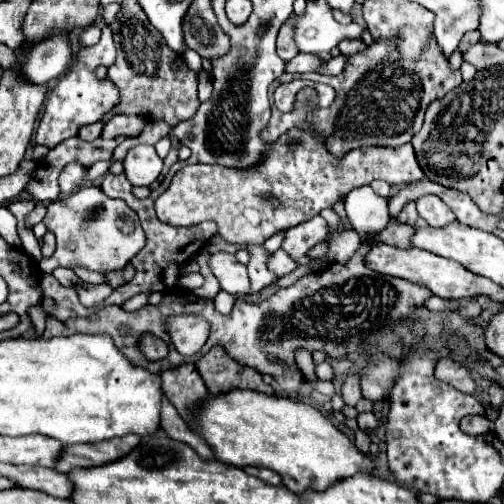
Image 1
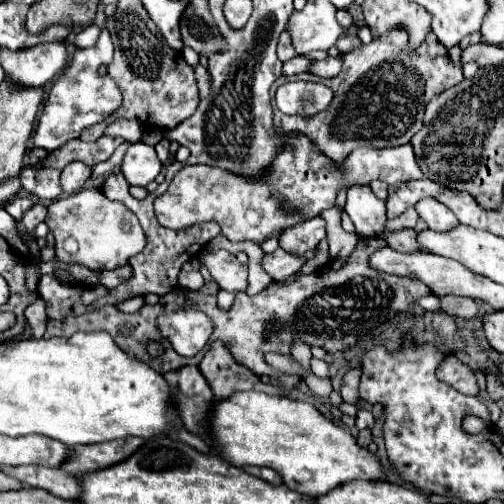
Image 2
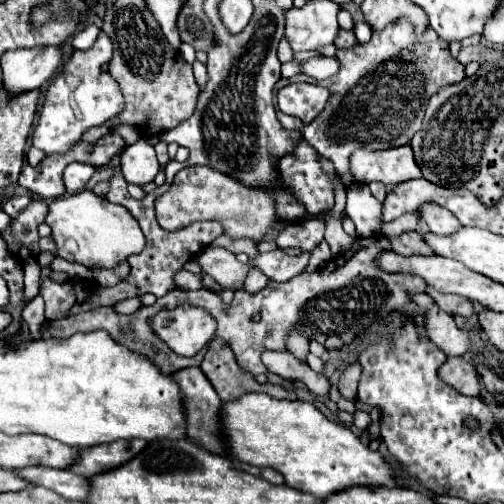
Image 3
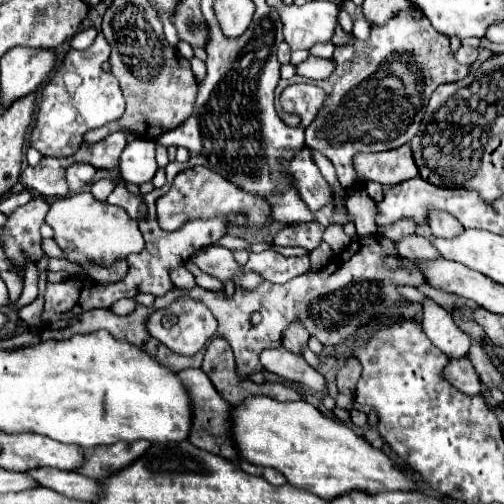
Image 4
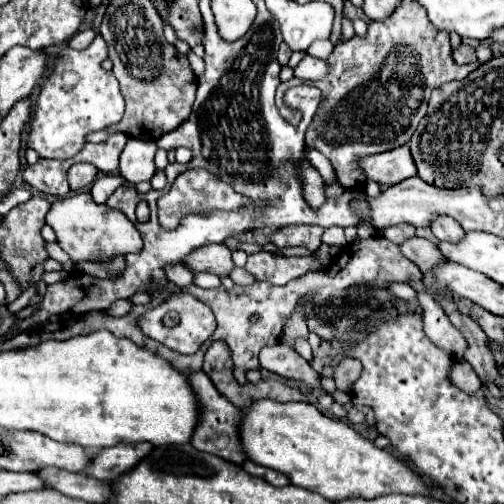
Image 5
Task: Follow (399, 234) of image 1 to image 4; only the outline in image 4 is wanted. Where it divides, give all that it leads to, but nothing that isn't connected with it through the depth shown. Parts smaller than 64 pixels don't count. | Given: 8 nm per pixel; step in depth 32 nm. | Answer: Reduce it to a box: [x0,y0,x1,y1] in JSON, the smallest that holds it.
[394,234,440,260]

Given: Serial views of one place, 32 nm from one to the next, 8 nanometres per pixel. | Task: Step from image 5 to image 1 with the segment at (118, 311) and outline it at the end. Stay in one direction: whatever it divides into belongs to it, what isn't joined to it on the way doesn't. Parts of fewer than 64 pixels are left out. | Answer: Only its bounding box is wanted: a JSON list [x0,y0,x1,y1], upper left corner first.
[122,292,152,312]

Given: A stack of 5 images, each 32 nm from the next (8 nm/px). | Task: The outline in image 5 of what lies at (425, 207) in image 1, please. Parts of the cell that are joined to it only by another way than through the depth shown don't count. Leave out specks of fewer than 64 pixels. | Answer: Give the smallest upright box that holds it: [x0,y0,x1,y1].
[430,216,464,242]

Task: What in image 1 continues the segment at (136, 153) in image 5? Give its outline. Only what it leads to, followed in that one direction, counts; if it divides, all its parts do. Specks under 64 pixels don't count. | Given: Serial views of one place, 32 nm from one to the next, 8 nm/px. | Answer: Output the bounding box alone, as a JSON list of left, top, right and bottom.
[124,144,162,186]

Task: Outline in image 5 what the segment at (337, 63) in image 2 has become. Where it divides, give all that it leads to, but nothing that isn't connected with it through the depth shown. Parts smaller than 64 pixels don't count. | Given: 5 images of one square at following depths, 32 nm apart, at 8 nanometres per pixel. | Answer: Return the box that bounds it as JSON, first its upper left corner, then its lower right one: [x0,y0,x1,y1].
[294,56,328,80]

